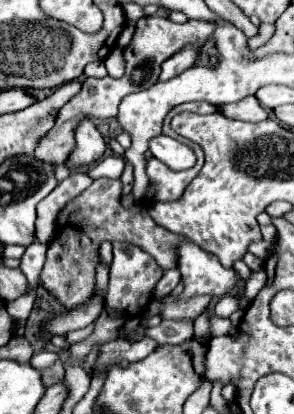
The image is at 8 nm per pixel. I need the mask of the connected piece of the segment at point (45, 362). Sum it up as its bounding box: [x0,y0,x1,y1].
[30,352,58,370]

